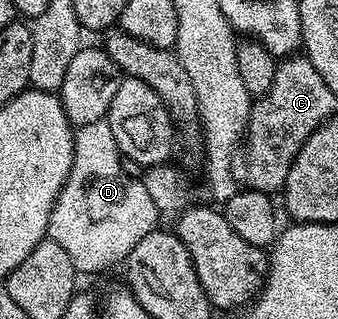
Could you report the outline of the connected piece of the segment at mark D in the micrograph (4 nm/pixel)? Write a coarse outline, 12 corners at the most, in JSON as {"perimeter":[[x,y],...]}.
{"perimeter":[[106,119],[79,126],[47,240],[77,274],[127,262],[162,215]]}

